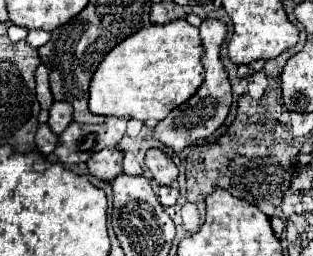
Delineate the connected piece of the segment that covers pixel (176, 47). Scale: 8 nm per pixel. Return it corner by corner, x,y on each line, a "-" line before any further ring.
174,20
168,24
154,24
138,30
120,42
112,54
106,54
102,66
94,72
90,84
90,112
100,116
136,118
142,122
158,122
168,116
170,110
184,104
204,82
202,68
204,48
198,28
186,20

